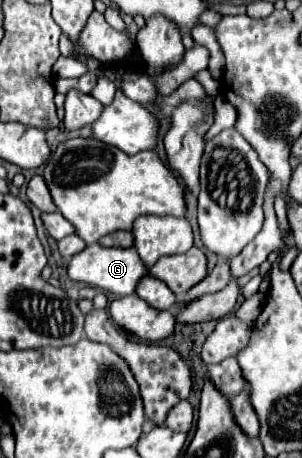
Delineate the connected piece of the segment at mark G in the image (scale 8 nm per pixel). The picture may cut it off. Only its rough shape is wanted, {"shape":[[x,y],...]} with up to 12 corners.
{"shape":[[87,245],[69,277],[117,297],[149,269],[135,247]]}

